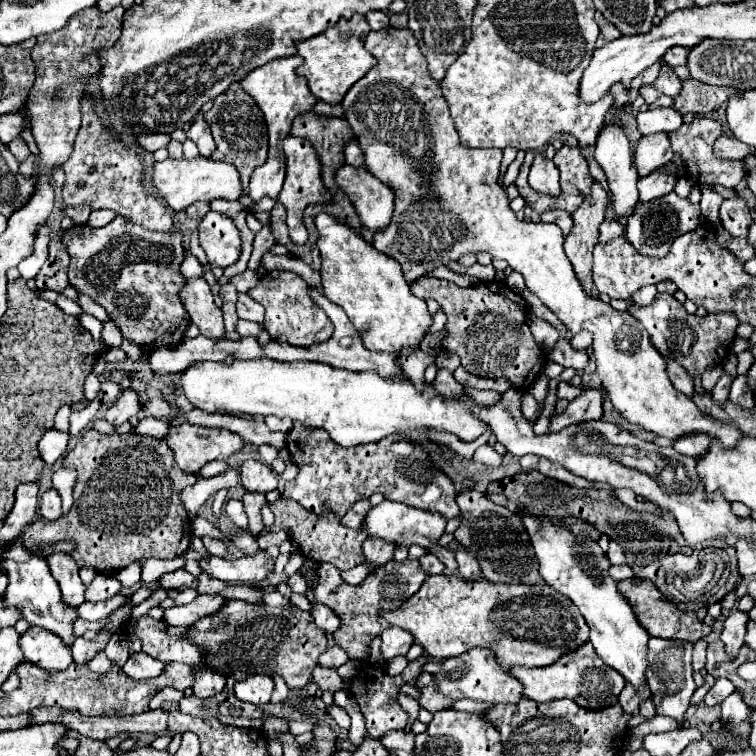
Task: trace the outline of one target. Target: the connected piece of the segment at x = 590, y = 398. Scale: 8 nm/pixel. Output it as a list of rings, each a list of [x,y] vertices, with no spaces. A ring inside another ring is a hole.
[[[590,388],[584,394],[580,394],[576,400],[572,400],[564,414],[554,416],[550,420],[550,432],[600,418],[602,418],[602,392],[598,388]]]

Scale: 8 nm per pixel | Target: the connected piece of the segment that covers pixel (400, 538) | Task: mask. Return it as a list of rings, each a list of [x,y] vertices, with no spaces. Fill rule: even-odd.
[[[384,500],[368,512],[366,522],[364,522],[364,530],[368,532],[368,536],[380,536],[388,542],[406,544],[406,546],[418,544],[418,546],[428,548],[428,550],[438,550],[440,548],[438,540],[444,534],[446,522],[448,522],[448,518],[440,516],[438,512],[428,512],[428,510],[406,506],[406,504],[400,504],[400,502]]]

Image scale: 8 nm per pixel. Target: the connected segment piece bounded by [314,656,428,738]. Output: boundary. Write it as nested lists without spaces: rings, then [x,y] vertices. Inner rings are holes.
[[[420,656],[418,660],[414,662],[408,662],[408,666],[404,668],[402,674],[398,676],[388,676],[382,668],[374,668],[374,666],[366,666],[362,668],[356,676],[352,678],[346,678],[342,680],[336,672],[336,668],[322,668],[318,666],[314,670],[314,682],[318,684],[320,690],[328,690],[328,692],[338,692],[338,690],[344,690],[344,692],[350,692],[354,696],[356,702],[358,702],[358,708],[360,712],[364,714],[366,718],[366,728],[368,728],[368,734],[372,738],[382,738],[386,732],[390,730],[402,730],[406,726],[406,712],[400,708],[400,704],[396,702],[398,700],[398,692],[402,686],[407,682],[416,679],[420,672],[422,672],[422,666],[428,662],[428,656]]]

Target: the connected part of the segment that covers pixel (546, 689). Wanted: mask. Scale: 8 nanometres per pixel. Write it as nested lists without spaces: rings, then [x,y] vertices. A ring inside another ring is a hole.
[[[584,644],[574,652],[564,654],[556,664],[546,666],[546,668],[524,668],[524,666],[514,666],[510,668],[512,676],[516,676],[524,684],[524,696],[532,698],[536,702],[550,702],[550,700],[560,700],[560,698],[570,698],[578,706],[596,710],[596,708],[606,708],[610,704],[618,702],[618,694],[624,688],[624,678],[606,666],[594,652],[592,644]]]

